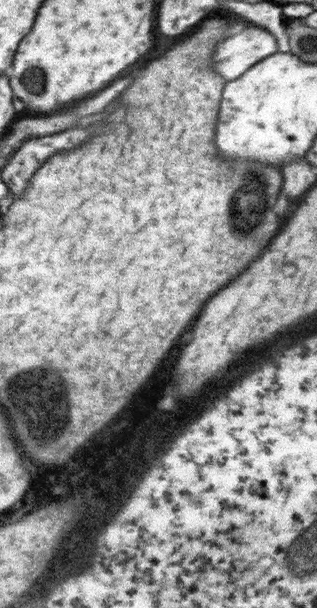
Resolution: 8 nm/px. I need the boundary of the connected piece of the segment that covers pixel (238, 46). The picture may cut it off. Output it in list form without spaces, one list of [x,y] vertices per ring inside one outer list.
[[[246,24],[218,45],[212,57],[214,68],[226,80],[238,80],[254,65],[280,51],[280,47],[280,40],[273,32]]]

